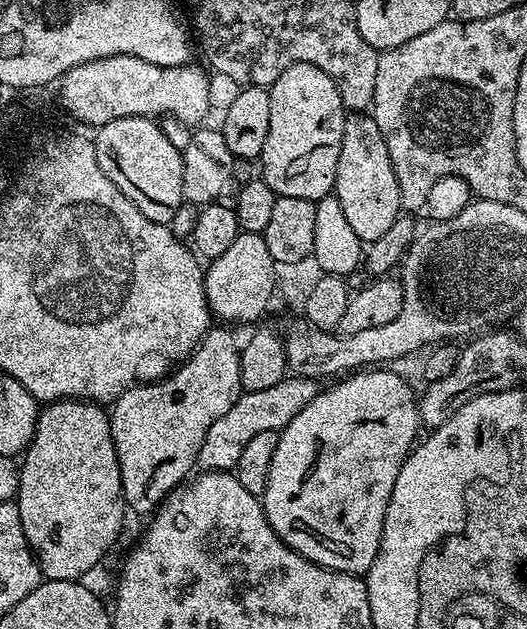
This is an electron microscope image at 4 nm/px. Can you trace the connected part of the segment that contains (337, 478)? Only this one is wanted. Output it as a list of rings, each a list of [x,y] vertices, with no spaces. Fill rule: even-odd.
[[[356,370],[343,378],[337,379],[333,388],[317,391],[316,396],[305,406],[285,428],[280,429],[278,438],[278,450],[274,450],[274,462],[270,462],[270,474],[266,482],[266,490],[262,497],[264,513],[269,526],[282,538],[282,542],[288,548],[292,548],[302,558],[314,562],[323,568],[329,568],[335,572],[348,572],[351,576],[367,574],[374,558],[380,549],[382,538],[382,526],[386,518],[386,506],[390,502],[390,494],[394,490],[394,482],[398,482],[398,470],[404,464],[404,459],[412,451],[417,443],[416,431],[421,431],[420,406],[417,393],[412,393],[412,388],[396,372],[392,370]]]

